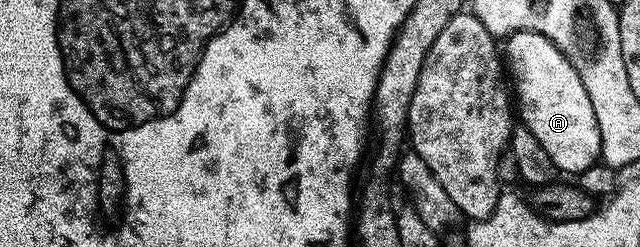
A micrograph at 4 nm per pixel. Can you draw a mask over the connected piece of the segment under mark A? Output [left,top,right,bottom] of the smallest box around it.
[504,30,601,174]

